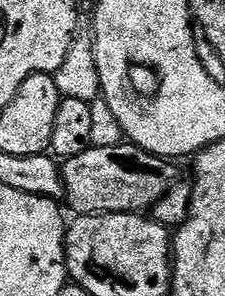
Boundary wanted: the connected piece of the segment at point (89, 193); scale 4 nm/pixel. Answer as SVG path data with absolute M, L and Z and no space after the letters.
M123 143L116 147L92 147L84 155L67 157L61 162L62 182L66 188L64 201L71 205L78 215L88 213L138 213L145 214L153 210L163 196L175 185L180 175L173 169L165 157L157 157L133 143Z

